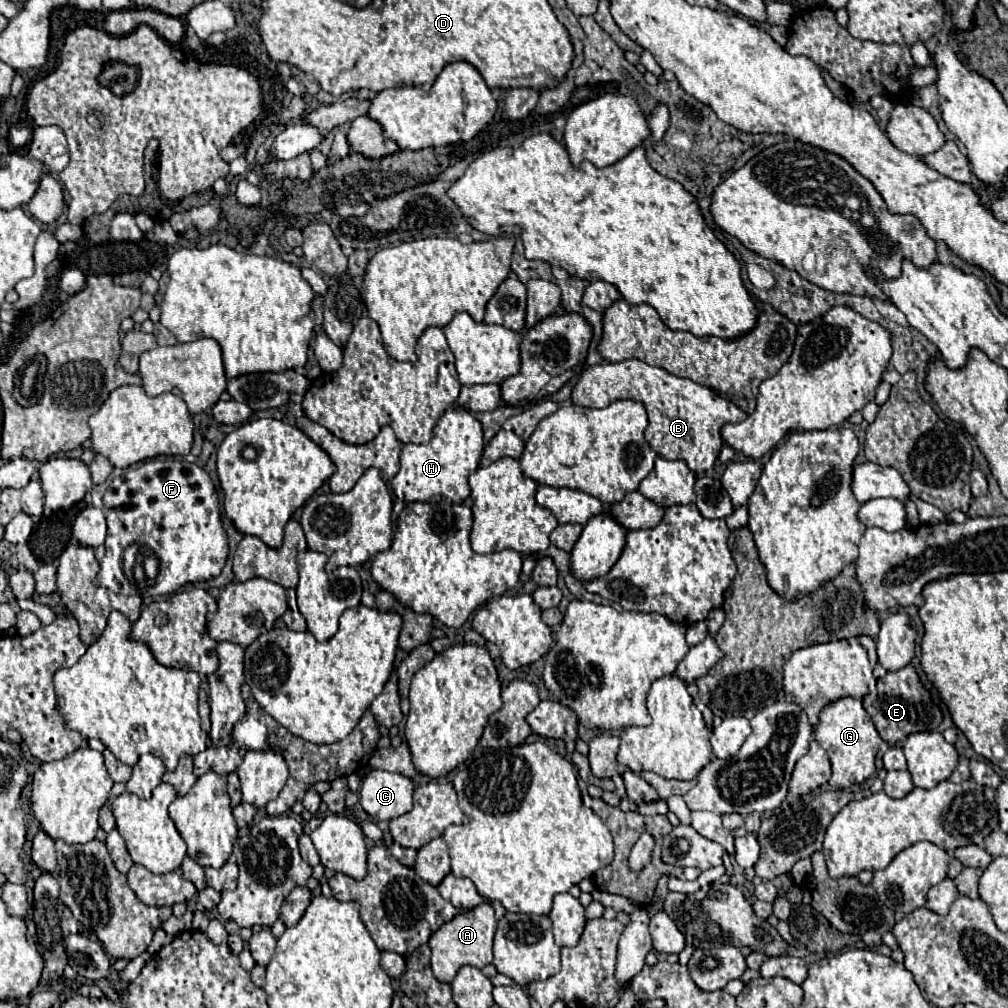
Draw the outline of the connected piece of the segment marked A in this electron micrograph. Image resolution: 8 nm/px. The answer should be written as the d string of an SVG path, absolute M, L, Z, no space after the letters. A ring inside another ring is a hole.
M488 903L474 907L464 915L456 915L452 921L444 923L428 941L432 949L432 971L438 981L452 983L458 969L464 965L472 965L482 969L484 965L492 963L492 937L496 931L494 909Z

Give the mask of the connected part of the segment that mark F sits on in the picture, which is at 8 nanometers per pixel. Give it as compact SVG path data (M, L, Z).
M174 457L148 459L128 467L116 477L102 497L102 511L106 517L106 555L100 563L94 583L114 593L158 597L170 595L186 583L208 581L218 577L226 557L228 541L220 523L220 503L214 491L210 475L196 463L188 463Z

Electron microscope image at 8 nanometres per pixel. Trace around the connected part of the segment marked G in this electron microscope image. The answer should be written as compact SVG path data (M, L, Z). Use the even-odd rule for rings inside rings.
M844 697L828 707L822 709L820 713L820 723L814 729L814 739L826 749L830 763L832 763L832 777L830 785L832 787L850 787L854 783L866 781L874 771L876 771L876 753L880 751L882 739L870 721L868 713L862 707L860 699Z

